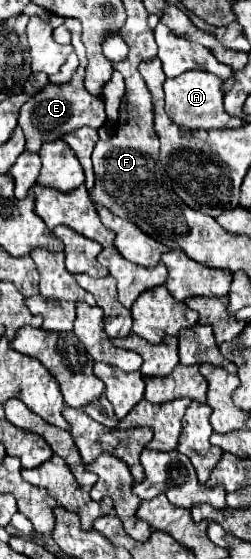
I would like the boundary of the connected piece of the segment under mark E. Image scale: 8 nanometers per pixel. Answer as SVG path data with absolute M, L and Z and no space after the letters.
M66 19L66 29L72 33L72 45L74 45L74 51L76 55L80 57L80 65L76 69L76 73L72 75L72 79L68 83L62 83L62 85L54 85L54 83L48 83L36 97L34 101L34 107L22 107L22 121L18 123L20 129L24 131L24 137L26 137L26 151L30 153L38 153L40 151L40 145L46 143L46 141L56 141L58 137L62 137L64 133L76 129L76 127L82 127L82 125L88 125L88 127L94 127L94 129L100 129L106 121L106 115L104 115L104 101L100 97L94 97L90 95L86 89L84 89L84 67L86 67L86 55L84 55L84 45L81 41L81 23L78 19Z

